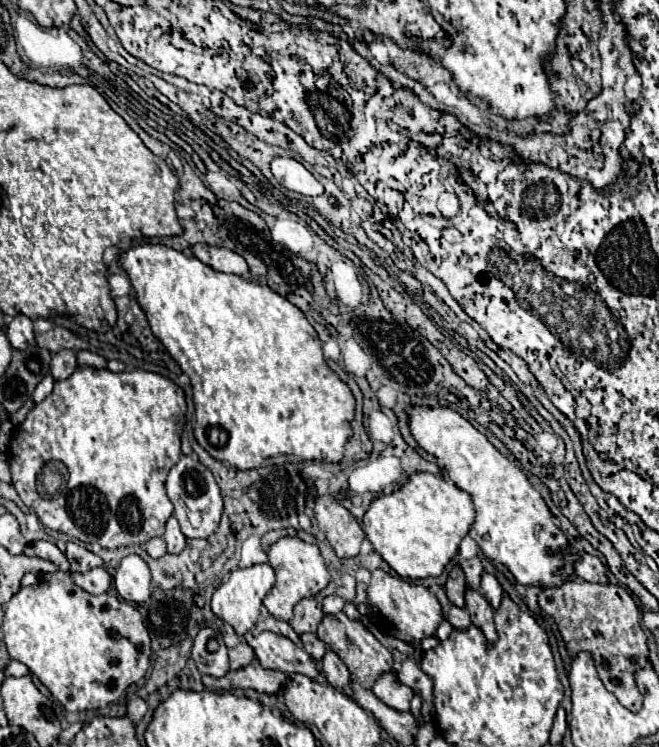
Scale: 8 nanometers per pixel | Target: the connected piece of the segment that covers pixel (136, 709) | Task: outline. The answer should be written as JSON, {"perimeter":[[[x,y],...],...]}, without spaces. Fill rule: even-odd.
{"perimeter":[[[132,698],[130,700],[130,704],[128,704],[128,716],[134,720],[134,722],[138,722],[144,714],[146,714],[146,710],[148,710],[148,702],[146,702],[146,698]]]}

